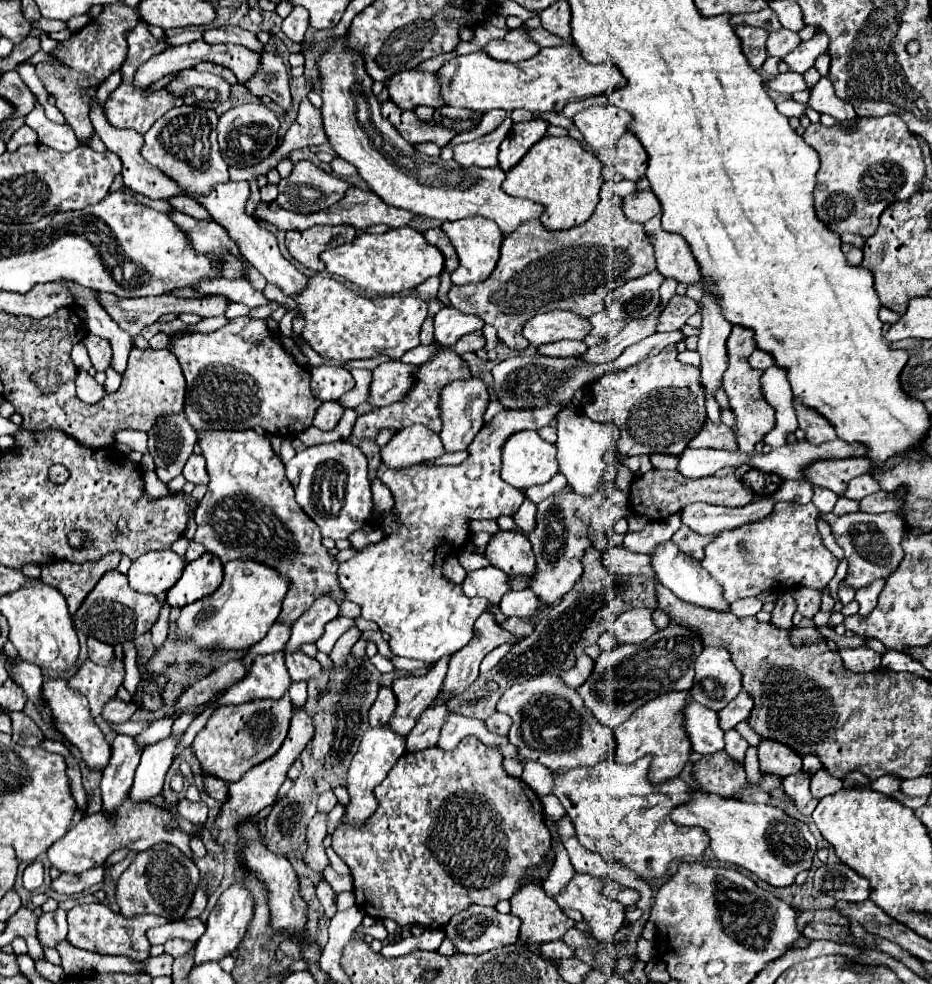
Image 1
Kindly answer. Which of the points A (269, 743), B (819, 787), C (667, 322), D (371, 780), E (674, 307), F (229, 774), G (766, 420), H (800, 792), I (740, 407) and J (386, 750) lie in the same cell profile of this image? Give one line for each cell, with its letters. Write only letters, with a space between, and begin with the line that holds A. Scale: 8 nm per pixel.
A F
B
C E
D J
G I
H

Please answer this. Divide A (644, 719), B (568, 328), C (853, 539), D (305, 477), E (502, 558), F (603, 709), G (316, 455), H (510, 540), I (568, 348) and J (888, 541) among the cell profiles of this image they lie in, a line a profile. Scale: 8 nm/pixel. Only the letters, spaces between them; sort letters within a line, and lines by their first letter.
A
B
C J
D G
E H
F
I

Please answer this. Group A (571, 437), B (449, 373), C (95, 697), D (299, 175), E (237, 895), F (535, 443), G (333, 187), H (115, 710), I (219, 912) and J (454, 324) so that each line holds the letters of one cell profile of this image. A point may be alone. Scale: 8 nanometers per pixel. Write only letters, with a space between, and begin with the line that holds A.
A
B
C
D G
E I
F
H
J

